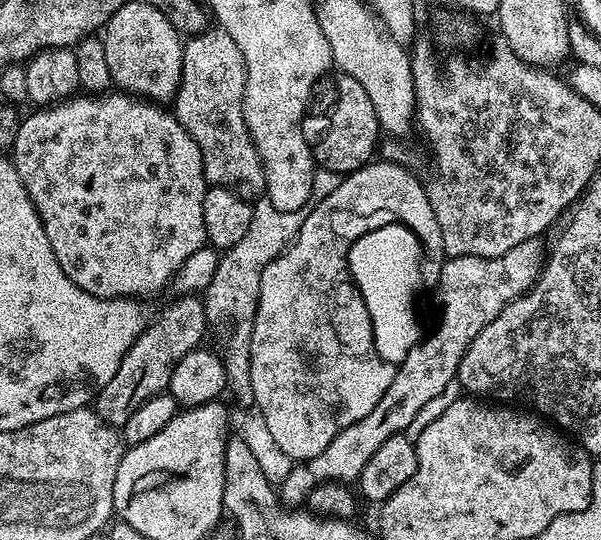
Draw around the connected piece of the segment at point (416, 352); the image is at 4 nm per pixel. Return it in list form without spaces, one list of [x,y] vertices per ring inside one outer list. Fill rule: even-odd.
[[[540,238],[528,239],[515,245],[515,249],[507,249],[507,253],[490,259],[464,255],[446,258],[440,264],[437,307],[441,310],[441,320],[433,335],[426,334],[407,354],[407,359],[397,364],[397,372],[391,385],[387,385],[387,393],[379,397],[375,409],[371,409],[367,417],[355,425],[347,425],[347,429],[343,429],[343,433],[339,433],[335,441],[319,453],[319,457],[292,464],[286,479],[279,484],[279,499],[286,508],[300,508],[308,500],[311,489],[324,483],[356,484],[379,445],[383,445],[387,437],[404,433],[427,401],[445,395],[448,387],[454,386],[463,353],[467,353],[471,341],[475,341],[475,337],[479,337],[479,333],[499,317],[506,305],[524,295],[536,283],[547,258],[546,244],[541,242]]]

